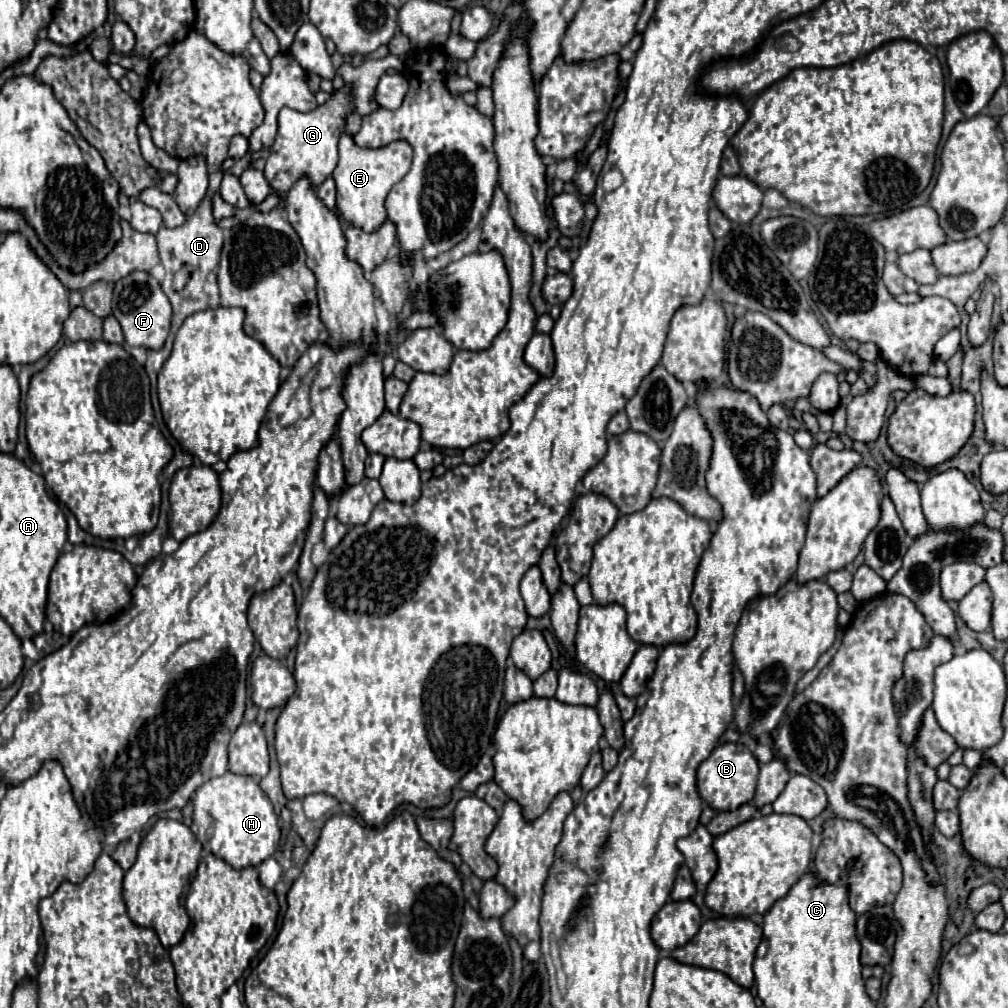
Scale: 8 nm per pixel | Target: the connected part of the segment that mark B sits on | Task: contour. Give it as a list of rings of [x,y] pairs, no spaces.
[[[720,744],[698,768],[698,794],[700,798],[716,812],[736,810],[742,804],[750,802],[756,790],[758,778],[758,760],[744,744]]]

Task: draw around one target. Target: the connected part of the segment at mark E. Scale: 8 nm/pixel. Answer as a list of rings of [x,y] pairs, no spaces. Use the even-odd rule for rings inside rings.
[[[342,134],[338,150],[340,150],[340,160],[332,174],[336,180],[336,208],[354,226],[360,226],[366,232],[374,232],[386,220],[386,210],[384,210],[386,194],[410,170],[412,148],[408,142],[396,140],[388,146],[370,150],[356,146],[356,142],[348,134]]]

